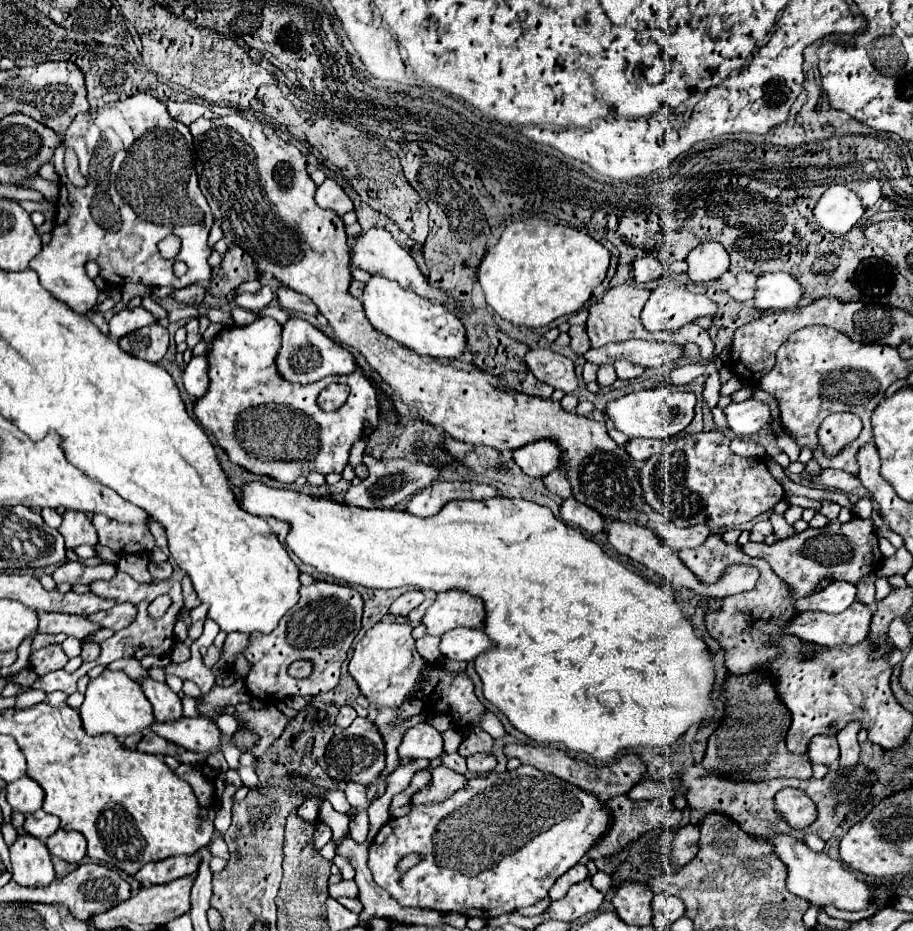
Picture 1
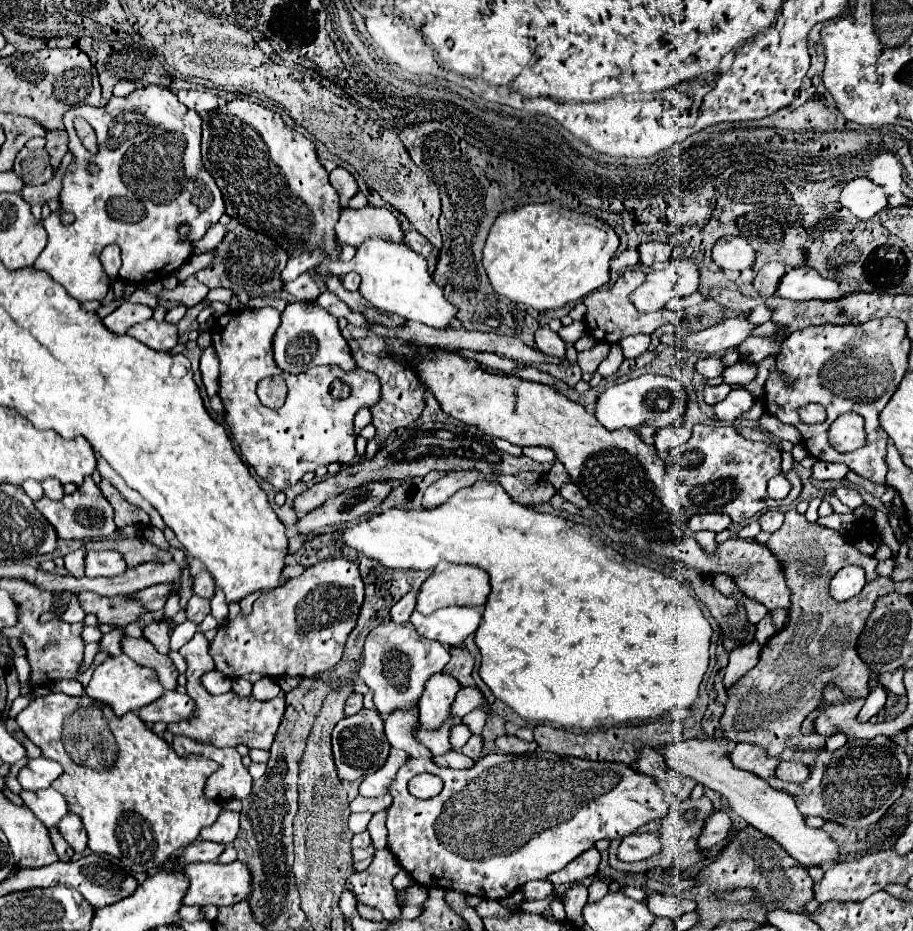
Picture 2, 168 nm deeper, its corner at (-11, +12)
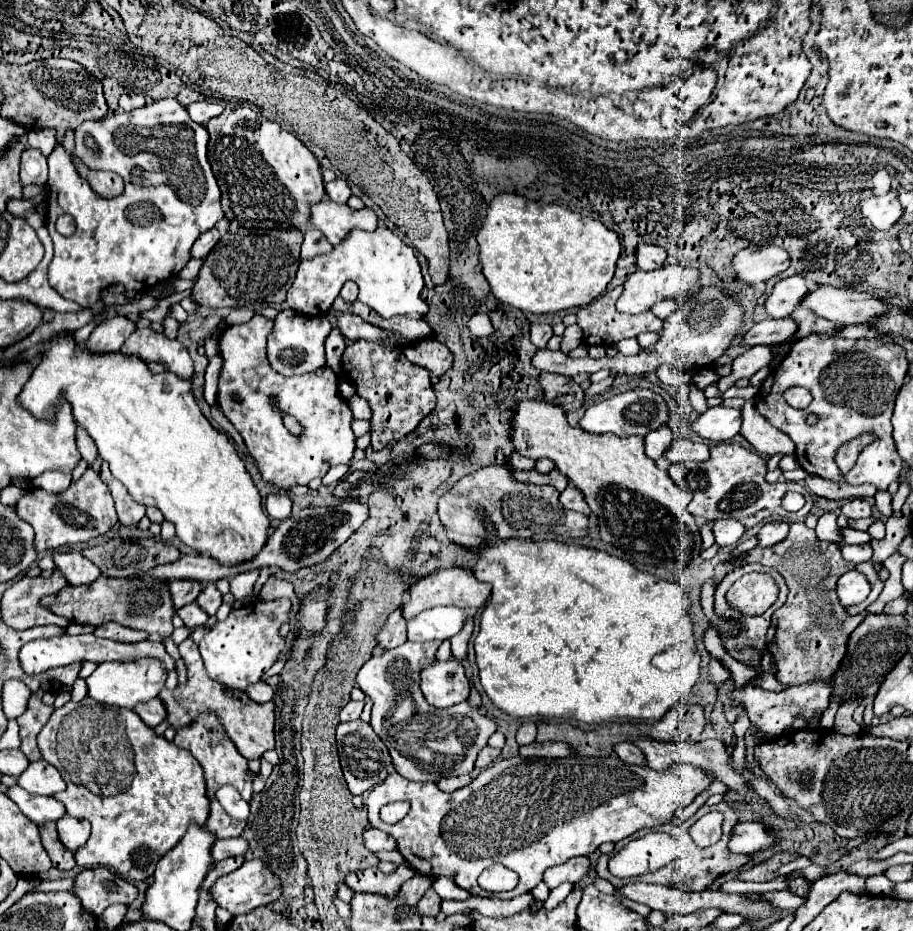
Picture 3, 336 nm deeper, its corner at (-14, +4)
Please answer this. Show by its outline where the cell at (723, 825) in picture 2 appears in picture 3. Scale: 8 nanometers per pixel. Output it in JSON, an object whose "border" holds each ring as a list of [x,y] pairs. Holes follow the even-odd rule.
{"border":[[[741,822],[733,828],[729,838],[729,850],[735,854],[751,854],[755,850],[771,846],[775,840],[769,836],[761,822]]]}

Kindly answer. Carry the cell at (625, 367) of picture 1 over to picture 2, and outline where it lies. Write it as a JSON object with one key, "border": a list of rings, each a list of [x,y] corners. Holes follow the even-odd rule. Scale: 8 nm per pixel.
{"border":[[[636,334],[636,336],[628,336],[624,340],[620,340],[624,358],[638,358],[640,354],[646,352],[650,344],[650,336],[648,334]]]}

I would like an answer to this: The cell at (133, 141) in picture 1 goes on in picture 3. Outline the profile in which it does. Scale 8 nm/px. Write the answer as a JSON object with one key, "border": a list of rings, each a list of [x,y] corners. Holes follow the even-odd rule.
{"border":[[[157,100],[149,106],[135,108],[131,112],[119,112],[115,116],[107,116],[101,120],[87,120],[75,128],[75,150],[89,168],[95,170],[111,170],[117,172],[124,182],[124,192],[113,200],[103,200],[99,194],[91,190],[91,186],[81,180],[71,164],[71,156],[65,152],[61,144],[49,154],[48,182],[50,191],[46,196],[48,210],[45,224],[55,244],[53,260],[49,262],[49,284],[69,300],[79,302],[83,308],[93,308],[101,302],[101,292],[121,282],[127,290],[149,290],[155,284],[177,276],[181,268],[191,260],[189,252],[193,242],[213,228],[223,218],[221,208],[221,190],[207,162],[207,128],[189,120],[187,110],[177,100]],[[81,134],[91,134],[101,148],[101,154],[95,156],[83,142]],[[61,214],[71,214],[77,222],[77,230],[73,236],[59,236],[55,230],[55,220]]]}

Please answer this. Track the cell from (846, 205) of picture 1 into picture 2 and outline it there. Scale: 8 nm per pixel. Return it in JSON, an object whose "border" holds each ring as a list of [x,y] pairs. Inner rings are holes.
{"border":[[[856,178],[844,186],[840,204],[848,208],[856,218],[870,220],[874,214],[888,206],[888,196],[868,178]]]}

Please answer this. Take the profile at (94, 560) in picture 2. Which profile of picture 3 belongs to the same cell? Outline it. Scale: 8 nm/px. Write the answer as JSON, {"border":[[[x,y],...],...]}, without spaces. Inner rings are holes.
{"border":[[[71,550],[67,554],[55,554],[53,560],[57,564],[57,570],[61,570],[73,586],[91,584],[101,576],[101,570],[77,550]]]}

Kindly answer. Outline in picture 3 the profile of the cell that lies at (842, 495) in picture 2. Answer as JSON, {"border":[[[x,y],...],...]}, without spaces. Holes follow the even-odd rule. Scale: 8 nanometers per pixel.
{"border":[[[851,500],[847,502],[841,512],[847,516],[847,518],[869,518],[871,516],[871,504],[867,500]]]}

